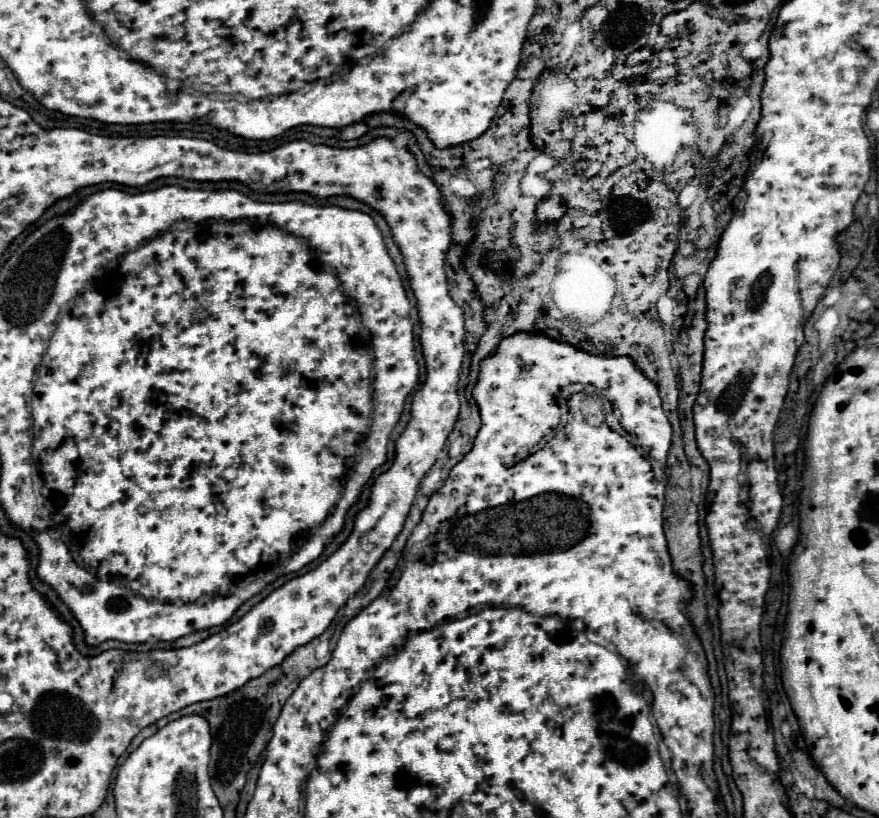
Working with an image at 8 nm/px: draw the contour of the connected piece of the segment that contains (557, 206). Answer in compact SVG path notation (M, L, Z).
M545 197L535 209L535 221L539 225L543 225L543 223L557 223L565 213L567 213L567 207L563 203L555 203L553 199Z

